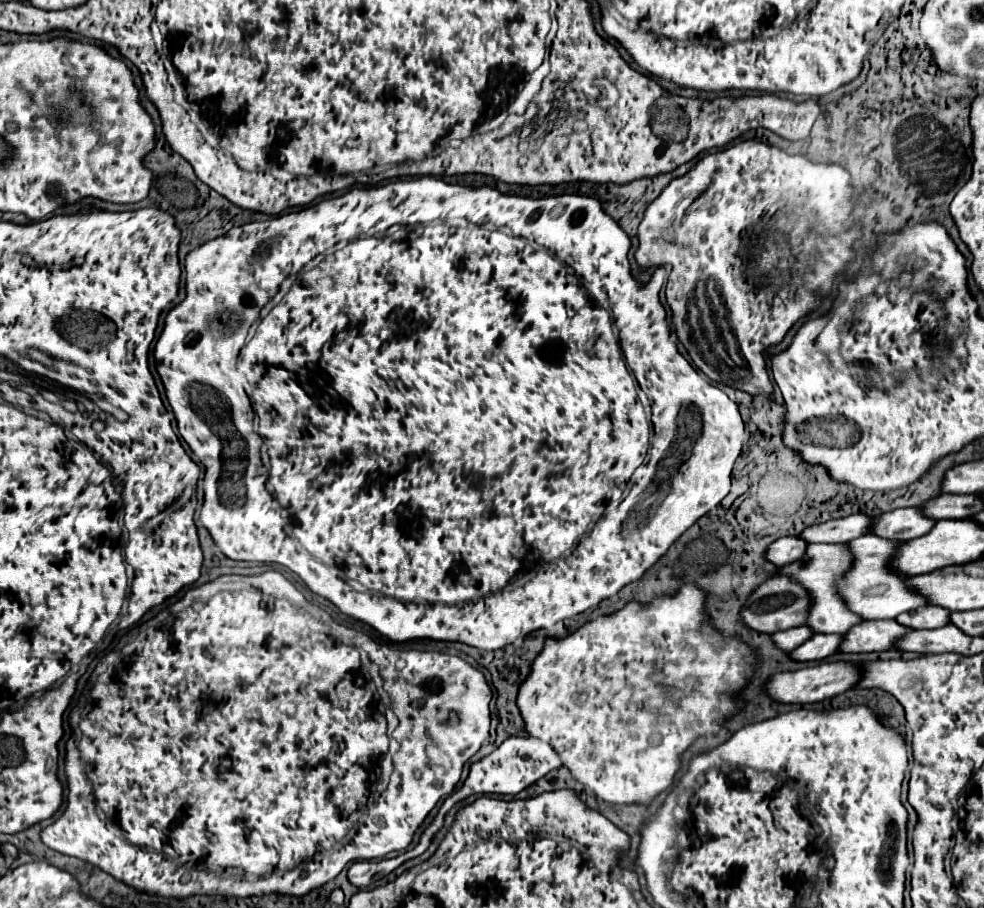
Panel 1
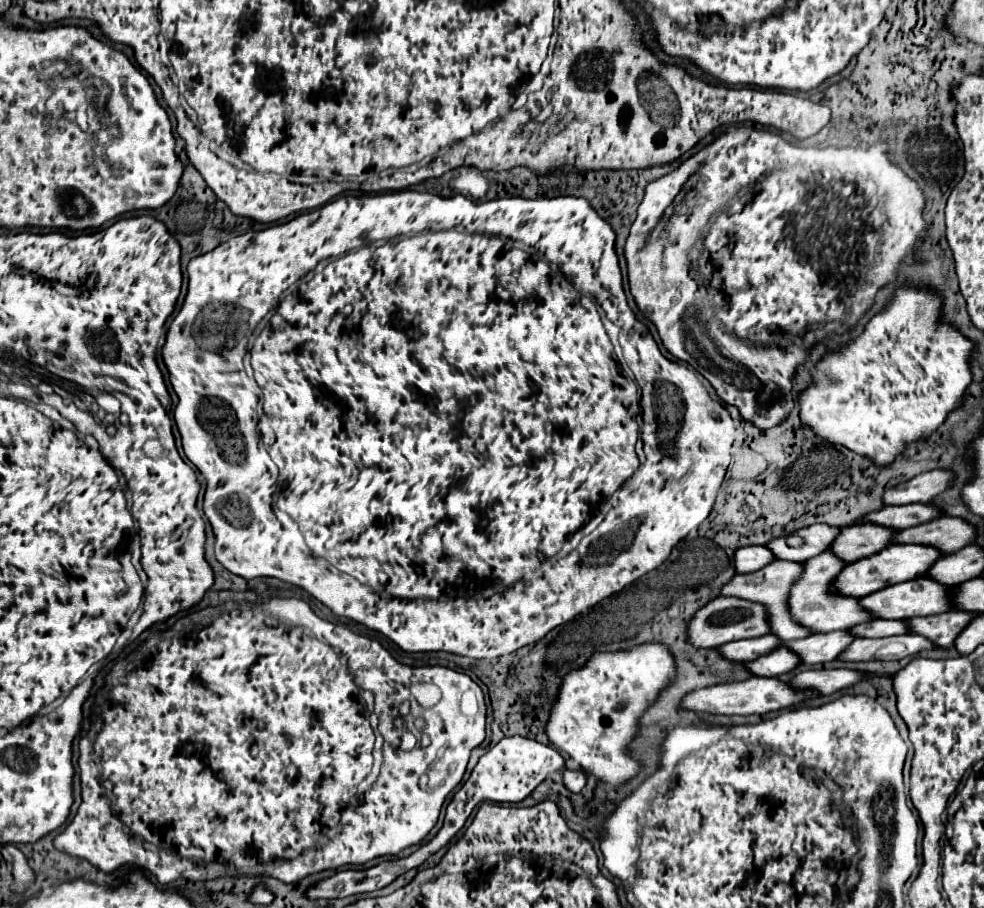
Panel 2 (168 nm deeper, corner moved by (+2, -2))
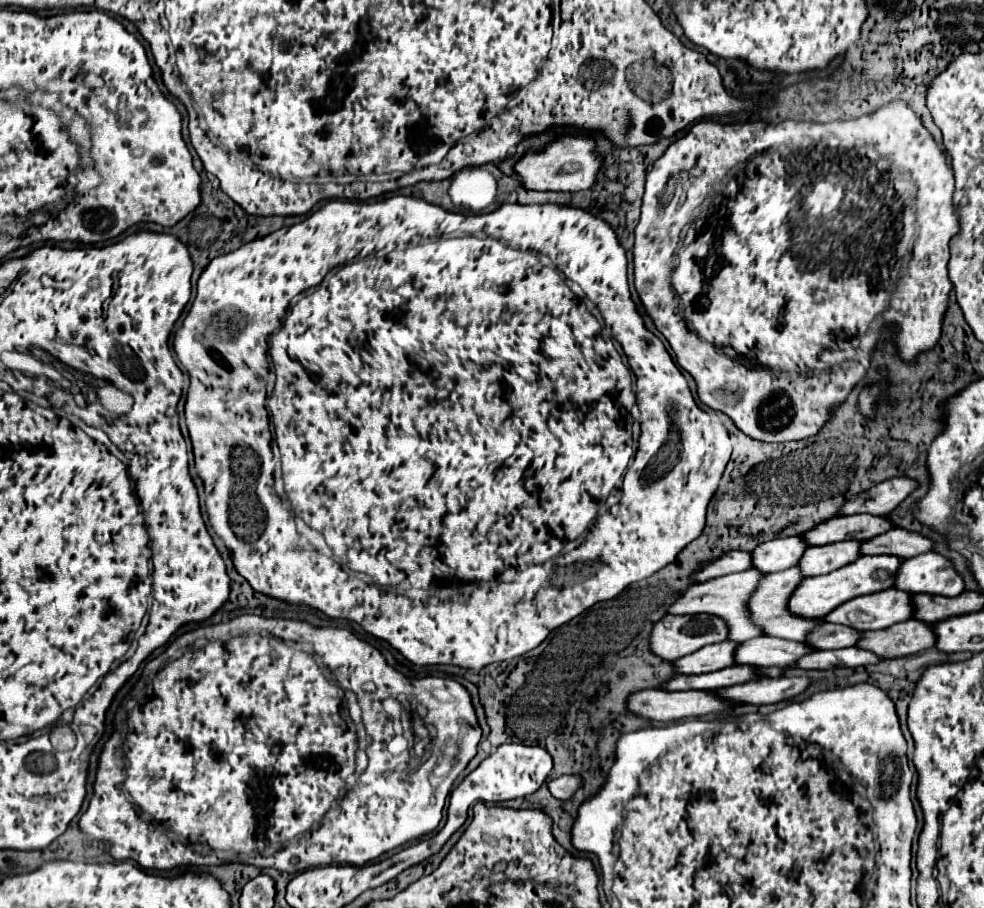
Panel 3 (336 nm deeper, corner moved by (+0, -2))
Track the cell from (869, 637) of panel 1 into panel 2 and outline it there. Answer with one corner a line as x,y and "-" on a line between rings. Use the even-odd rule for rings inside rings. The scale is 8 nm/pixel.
840,630
840,632
816,634
804,640
782,642
782,644
794,650
804,664
824,664
824,662
836,660
844,652
844,648
848,648
854,640
856,636
852,636
848,630

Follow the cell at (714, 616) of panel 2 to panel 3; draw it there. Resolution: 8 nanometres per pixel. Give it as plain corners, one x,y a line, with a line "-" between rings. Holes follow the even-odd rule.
664,616
650,634
650,652
662,660
676,660
698,648
728,638
726,624
716,616

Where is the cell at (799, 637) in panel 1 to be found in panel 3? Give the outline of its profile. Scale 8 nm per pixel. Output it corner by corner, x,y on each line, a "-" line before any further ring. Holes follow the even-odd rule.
730,640
704,646
688,656
674,660
672,662
674,672
676,674
706,674
706,672
722,670
734,664
734,648
736,644

